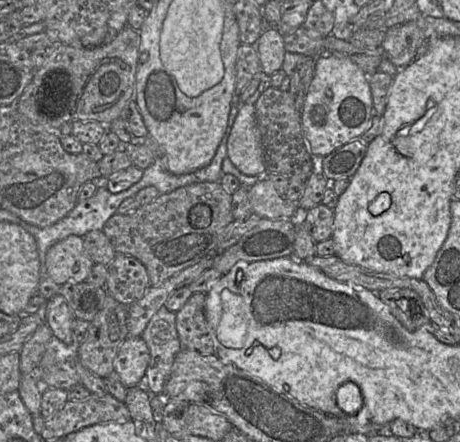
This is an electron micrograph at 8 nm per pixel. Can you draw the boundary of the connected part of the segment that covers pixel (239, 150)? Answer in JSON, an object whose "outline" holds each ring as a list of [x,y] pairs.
{"outline":[[[244,103],[239,108],[227,141],[227,157],[245,175],[268,173],[255,105]]]}

